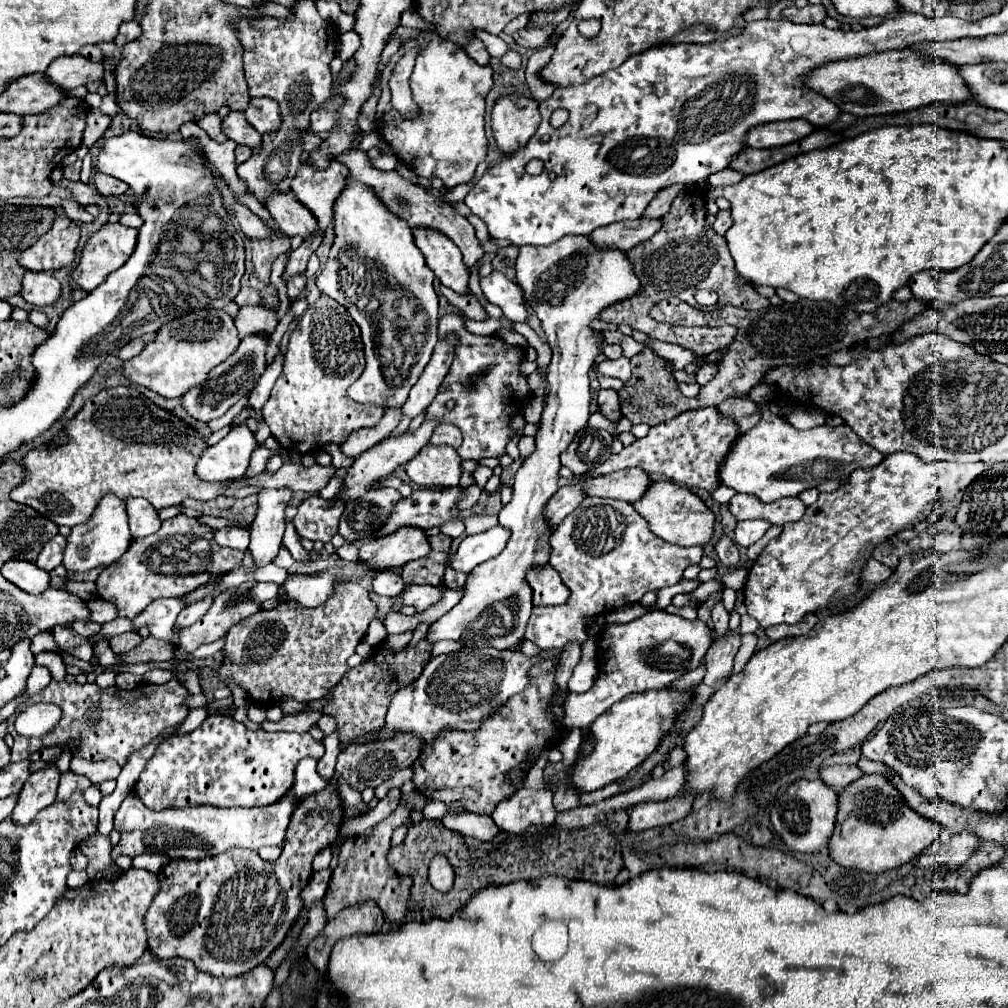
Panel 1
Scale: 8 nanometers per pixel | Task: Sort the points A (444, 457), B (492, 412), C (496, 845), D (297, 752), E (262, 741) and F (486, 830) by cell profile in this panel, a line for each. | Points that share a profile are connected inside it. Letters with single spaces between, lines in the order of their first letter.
A
B
C
D E
F

